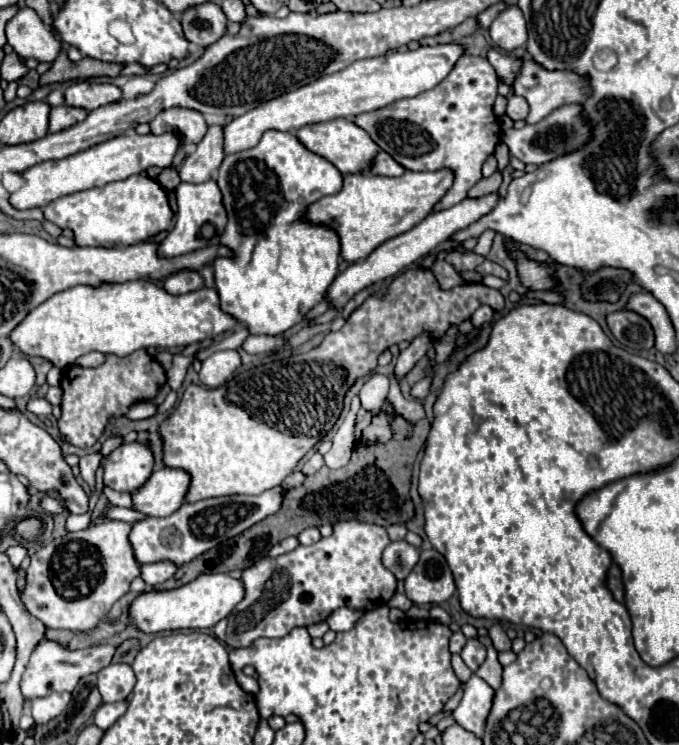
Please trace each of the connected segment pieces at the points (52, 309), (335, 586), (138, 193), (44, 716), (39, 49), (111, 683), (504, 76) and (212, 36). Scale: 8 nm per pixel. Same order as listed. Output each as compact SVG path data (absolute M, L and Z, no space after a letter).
M132 280L126 284L104 284L100 288L74 286L64 292L50 296L46 302L36 306L28 316L10 332L12 346L26 356L38 356L50 360L60 370L72 366L76 358L88 352L116 354L128 356L140 348L182 348L188 344L196 344L204 338L212 338L234 328L236 320L220 310L218 294L214 288L200 288L196 292L188 292L184 296L172 296L164 292L164 288L156 286L148 280Z
M340 520L334 524L334 532L328 538L320 538L316 544L298 546L296 550L282 554L278 558L262 558L248 566L242 574L246 588L244 600L230 612L228 618L214 626L214 634L232 648L242 648L252 644L256 638L282 638L294 628L308 628L316 622L324 622L334 610L348 606L356 610L372 610L384 606L396 592L396 576L382 564L382 552L390 544L386 528L360 522L360 520Z
M146 174L128 176L126 180L110 182L102 188L90 188L64 196L48 204L42 212L44 218L56 226L60 226L60 222L68 222L68 228L74 232L76 246L94 248L120 248L144 242L160 232L170 230L172 218L176 216L164 186Z
M50 694L44 698L32 700L32 718L36 724L46 724L48 720L56 718L70 702L70 694Z
M20 8L6 24L6 38L12 50L22 58L36 58L40 62L54 62L60 52L60 42L44 26L32 8Z
M110 664L98 672L98 690L104 702L126 700L136 684L130 664Z
M498 50L488 52L488 62L494 66L500 82L504 82L506 86L514 84L514 80L520 74L520 68L522 68L522 58L512 58L512 56L502 54Z
M200 4L200 8L190 8L180 18L184 36L198 46L212 46L226 34L226 16L218 4Z

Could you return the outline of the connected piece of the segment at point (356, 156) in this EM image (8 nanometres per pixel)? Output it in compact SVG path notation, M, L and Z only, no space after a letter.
M336 118L336 120L328 120L328 122L318 122L318 124L308 124L302 126L294 132L294 136L314 154L326 158L328 162L332 162L342 174L354 174L354 172L366 172L372 158L376 156L376 152L380 150L372 138L358 128L354 122L348 122L346 118Z

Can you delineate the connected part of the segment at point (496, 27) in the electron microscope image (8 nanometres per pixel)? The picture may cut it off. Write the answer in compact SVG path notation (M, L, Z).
M508 6L490 26L492 42L502 50L516 50L526 44L526 20L518 6Z

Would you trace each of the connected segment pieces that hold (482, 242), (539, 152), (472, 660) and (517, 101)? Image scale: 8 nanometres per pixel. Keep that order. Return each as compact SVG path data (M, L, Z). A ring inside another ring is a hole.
M486 230L483 232L479 236L478 243L472 251L478 255L486 257L491 249L495 235L496 232L493 230Z
M570 104L568 108L558 108L552 112L552 116L546 116L538 124L524 126L520 130L510 128L502 132L502 142L508 144L510 154L522 160L524 164L544 164L556 156L562 156L564 152L572 152L572 148L580 148L584 140L588 140L588 126L584 124L584 116L576 116L580 112L580 104Z
M470 638L464 646L464 650L460 652L460 656L466 662L466 666L474 672L482 664L482 660L486 658L486 646L478 638Z
M512 94L508 98L508 106L506 106L506 116L510 116L512 120L524 120L528 114L528 102L522 96Z

